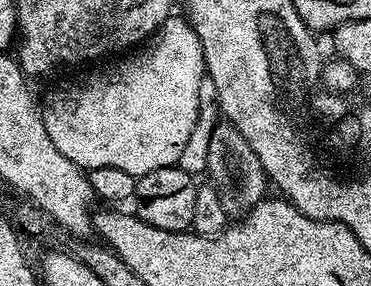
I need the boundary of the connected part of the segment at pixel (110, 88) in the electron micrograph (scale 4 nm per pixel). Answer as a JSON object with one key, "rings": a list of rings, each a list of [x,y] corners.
{"rings":[[[176,18],[165,19],[164,24],[147,42],[117,58],[113,67],[104,67],[69,87],[56,87],[42,99],[46,133],[50,133],[50,141],[54,141],[58,153],[62,153],[82,169],[113,167],[125,170],[135,177],[154,169],[179,164],[182,145],[190,141],[190,133],[200,112],[200,86],[203,83],[205,86],[206,72],[202,45],[192,24],[187,18]]]}

